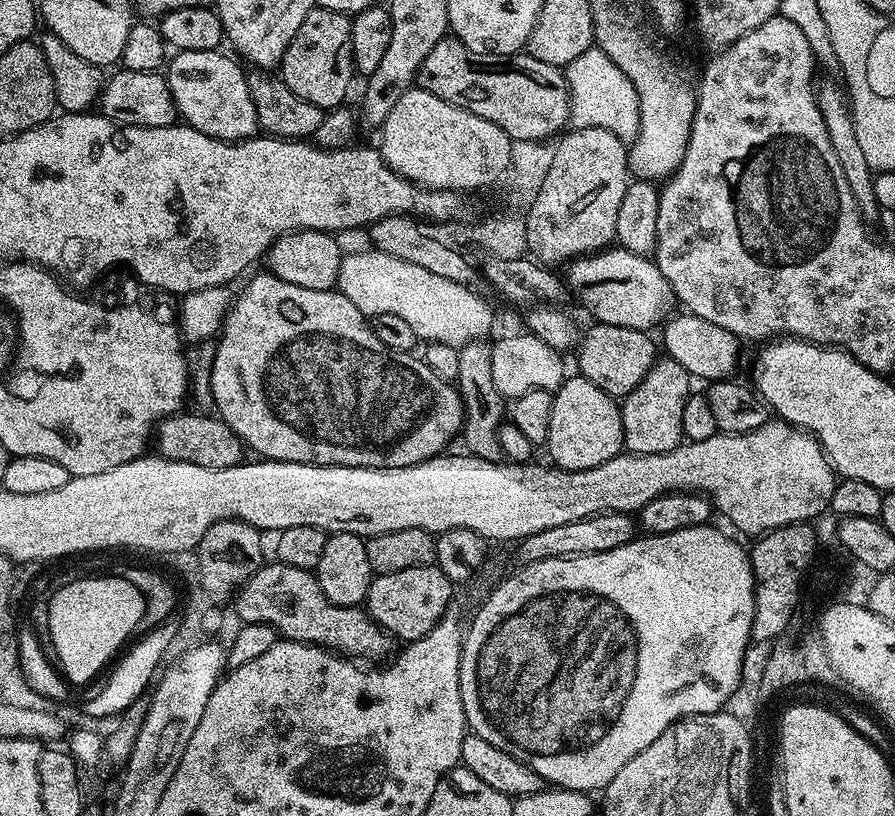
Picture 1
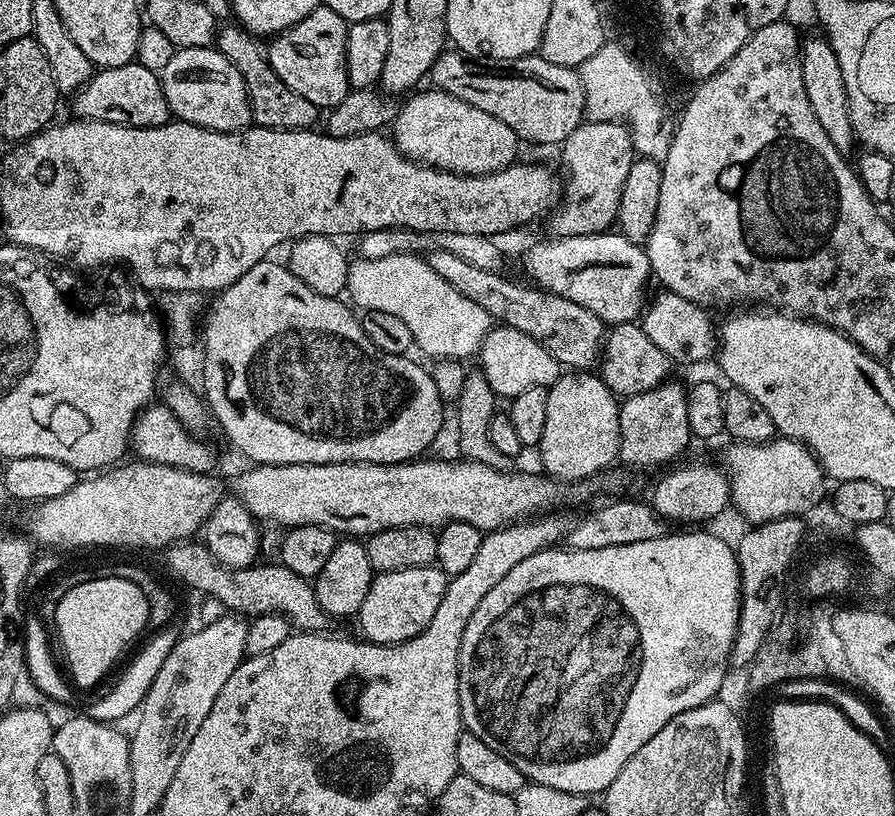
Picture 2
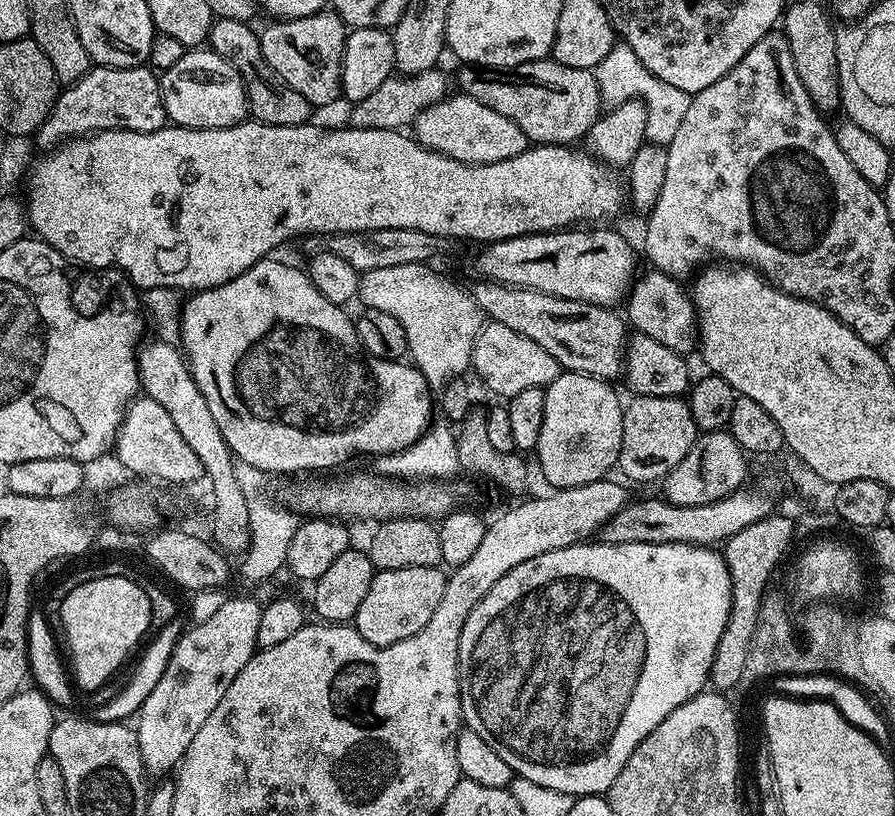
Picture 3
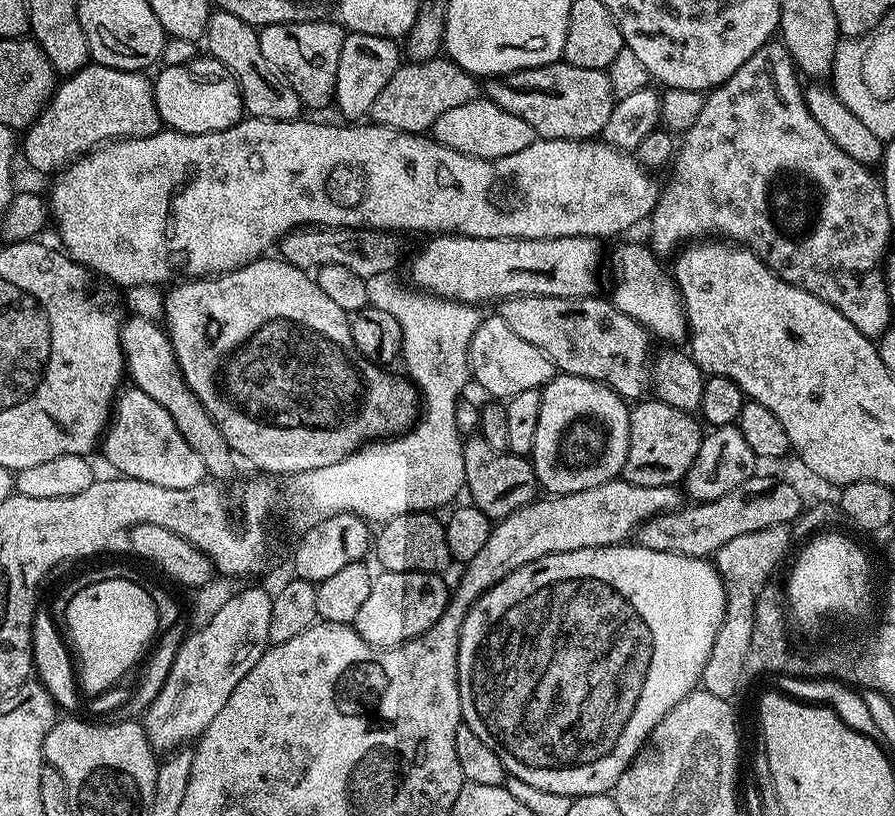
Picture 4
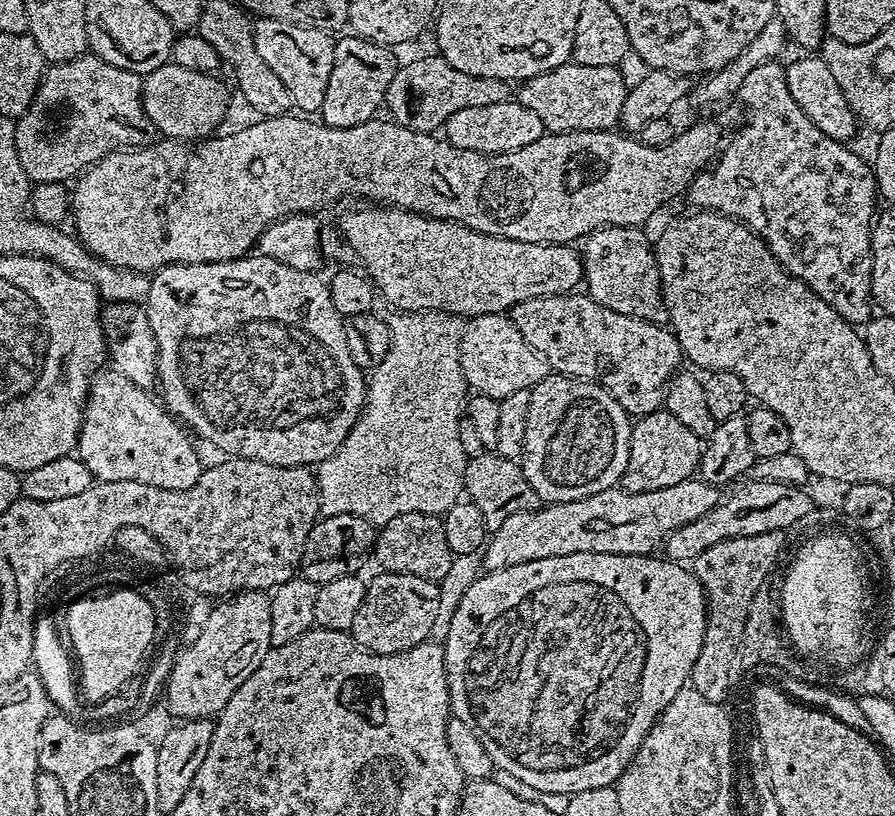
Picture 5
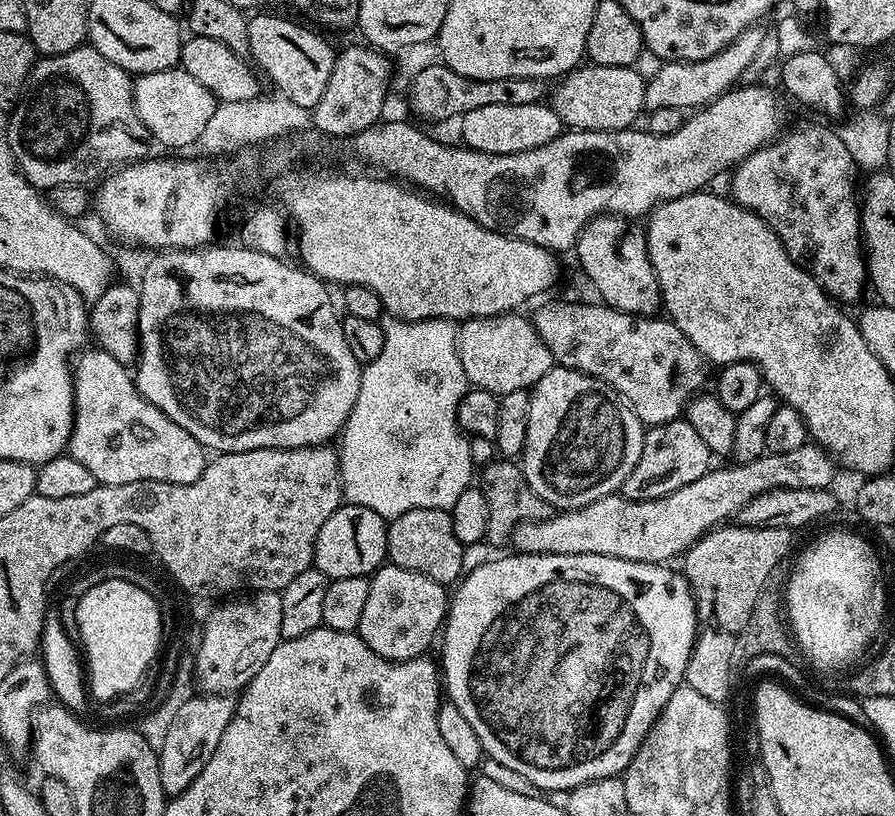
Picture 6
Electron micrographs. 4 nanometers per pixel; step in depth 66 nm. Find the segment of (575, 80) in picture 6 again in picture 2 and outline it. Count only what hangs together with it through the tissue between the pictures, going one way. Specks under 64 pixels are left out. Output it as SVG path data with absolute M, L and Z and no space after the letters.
M445 50L434 62L430 80L439 91L494 114L524 142L560 146L579 124L585 123L584 91L577 69L554 66L554 62L546 62L538 54L513 60L501 67L501 72L492 68L495 67L477 62L459 50Z

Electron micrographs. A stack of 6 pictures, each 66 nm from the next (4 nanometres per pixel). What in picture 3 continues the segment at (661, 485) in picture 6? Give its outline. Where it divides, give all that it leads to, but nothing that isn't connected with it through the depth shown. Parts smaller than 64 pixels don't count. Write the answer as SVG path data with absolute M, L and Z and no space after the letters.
M641 396L631 397L633 400L623 405L622 446L618 461L619 471L624 471L625 481L633 480L636 484L652 484L663 482L670 473L688 459L698 443L698 429L688 409L688 401L677 396Z

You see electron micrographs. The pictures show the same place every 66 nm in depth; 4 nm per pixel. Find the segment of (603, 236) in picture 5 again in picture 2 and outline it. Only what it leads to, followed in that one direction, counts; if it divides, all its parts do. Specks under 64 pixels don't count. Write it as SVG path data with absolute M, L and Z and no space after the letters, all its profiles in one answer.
M660 290L647 301L642 313L642 327L646 338L666 354L673 365L700 364L703 360L713 359L718 348L718 332L712 328L712 320L708 317L707 307L690 302L678 294Z

